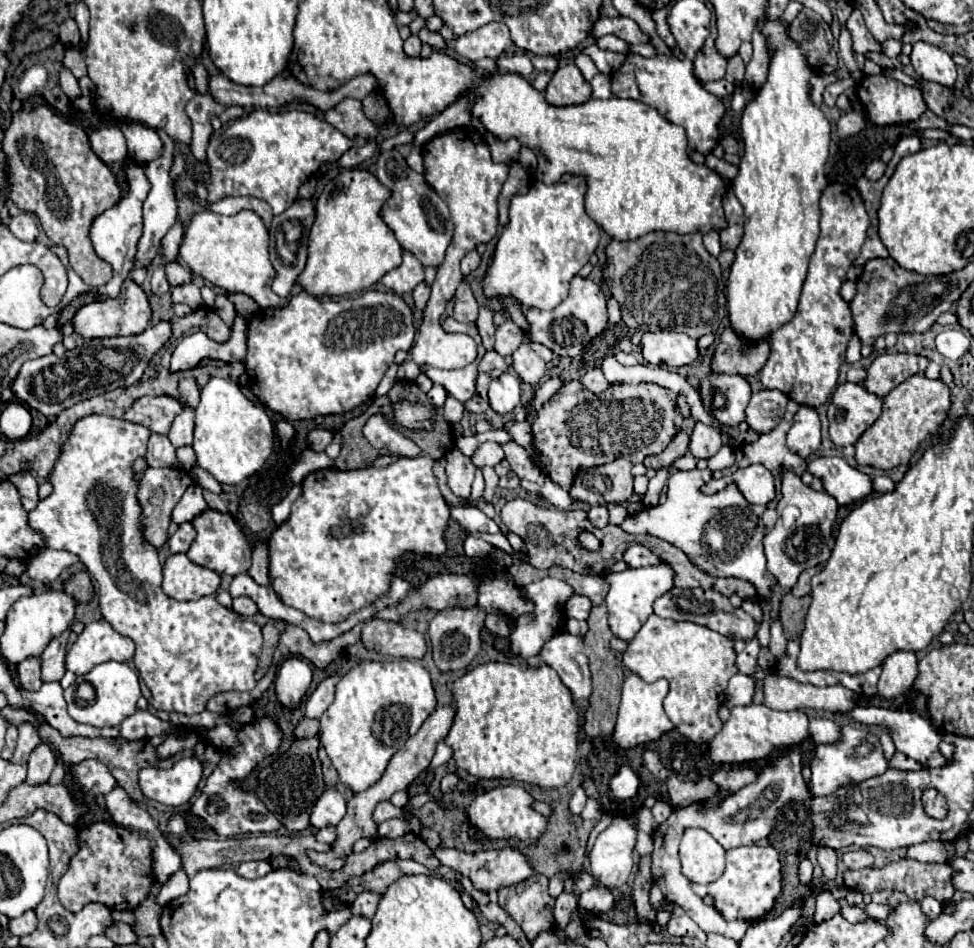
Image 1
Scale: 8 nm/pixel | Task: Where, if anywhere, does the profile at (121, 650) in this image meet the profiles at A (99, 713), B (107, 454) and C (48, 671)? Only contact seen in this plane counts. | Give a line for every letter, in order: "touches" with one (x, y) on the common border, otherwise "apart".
A: touches (105, 662)
B: touches (122, 634)
C: touches (65, 658)

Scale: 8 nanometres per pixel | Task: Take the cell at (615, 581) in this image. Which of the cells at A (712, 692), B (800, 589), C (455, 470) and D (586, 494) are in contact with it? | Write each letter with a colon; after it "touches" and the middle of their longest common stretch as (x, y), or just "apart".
A: touches (640, 627)
B: apart
C: apart
D: apart

